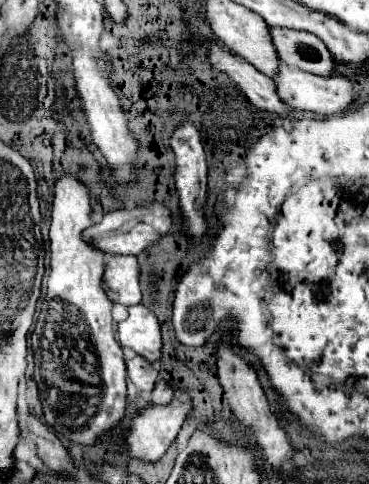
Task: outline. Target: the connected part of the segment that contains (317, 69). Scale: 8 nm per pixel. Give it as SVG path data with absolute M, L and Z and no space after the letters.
M273 27L271 37L279 53L279 59L285 65L325 77L337 75L337 63L319 37L307 31L295 31L283 27Z

